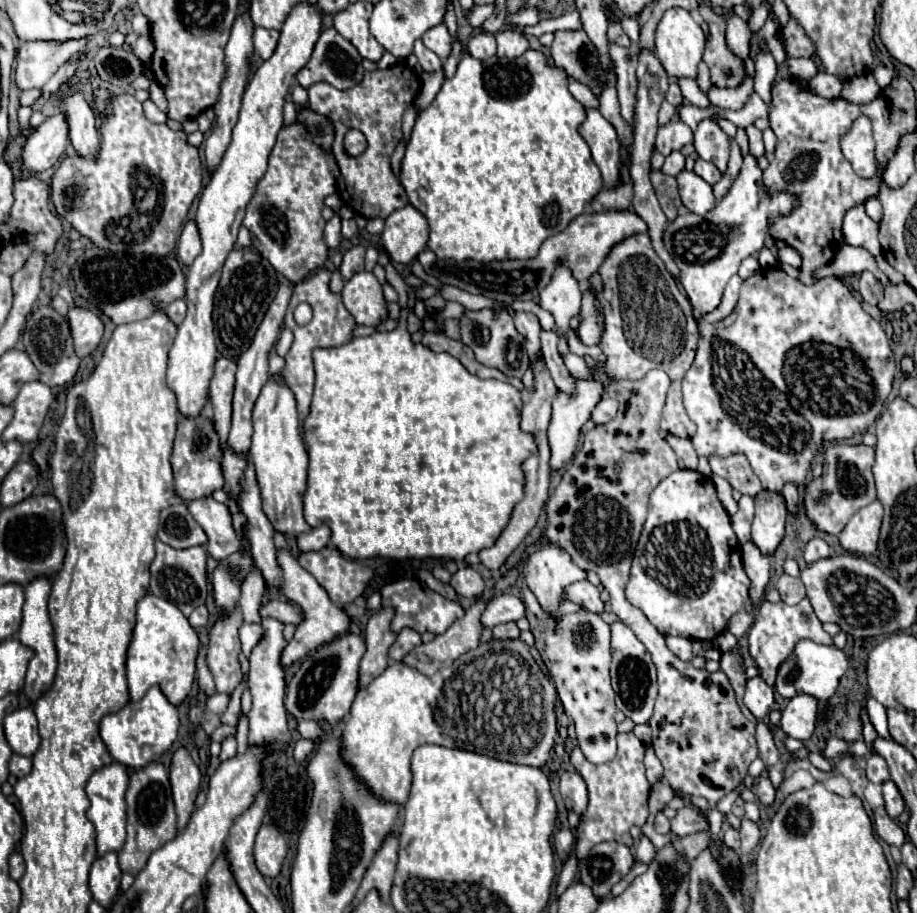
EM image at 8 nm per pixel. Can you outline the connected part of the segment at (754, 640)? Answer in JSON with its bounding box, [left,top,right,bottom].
[748,598,832,686]

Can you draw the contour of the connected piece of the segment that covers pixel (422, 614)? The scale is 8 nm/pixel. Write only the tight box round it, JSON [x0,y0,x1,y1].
[382,580,464,634]

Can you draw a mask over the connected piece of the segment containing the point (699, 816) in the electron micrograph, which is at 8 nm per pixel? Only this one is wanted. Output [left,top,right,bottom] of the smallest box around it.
[672,806,710,836]

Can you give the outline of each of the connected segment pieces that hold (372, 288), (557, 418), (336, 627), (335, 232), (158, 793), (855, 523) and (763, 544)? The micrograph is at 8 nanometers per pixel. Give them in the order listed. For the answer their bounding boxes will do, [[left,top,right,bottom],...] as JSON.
[[342,270,388,326],[548,378,604,470],[276,550,350,666],[324,213,342,250],[118,762,178,878],[838,500,884,556],[750,490,786,556]]

